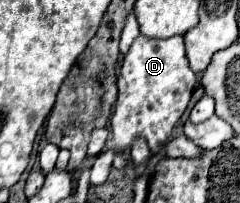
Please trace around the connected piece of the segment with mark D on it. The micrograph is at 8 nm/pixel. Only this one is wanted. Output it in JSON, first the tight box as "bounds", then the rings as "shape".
{"bounds":[111,34,197,152],"shape":[[[139,34],[123,58],[117,86],[119,96],[111,116],[113,148],[127,152],[135,138],[145,138],[149,148],[157,152],[169,140],[197,86],[197,76],[187,62],[183,36],[157,40]]]}

